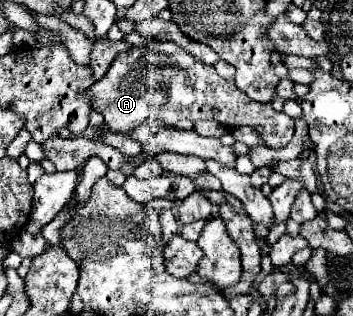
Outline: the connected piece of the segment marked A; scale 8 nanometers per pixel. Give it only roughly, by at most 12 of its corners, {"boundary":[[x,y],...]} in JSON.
{"boundary":[[175,44],[131,50],[89,96],[111,132],[147,118],[253,126],[295,122]]}

